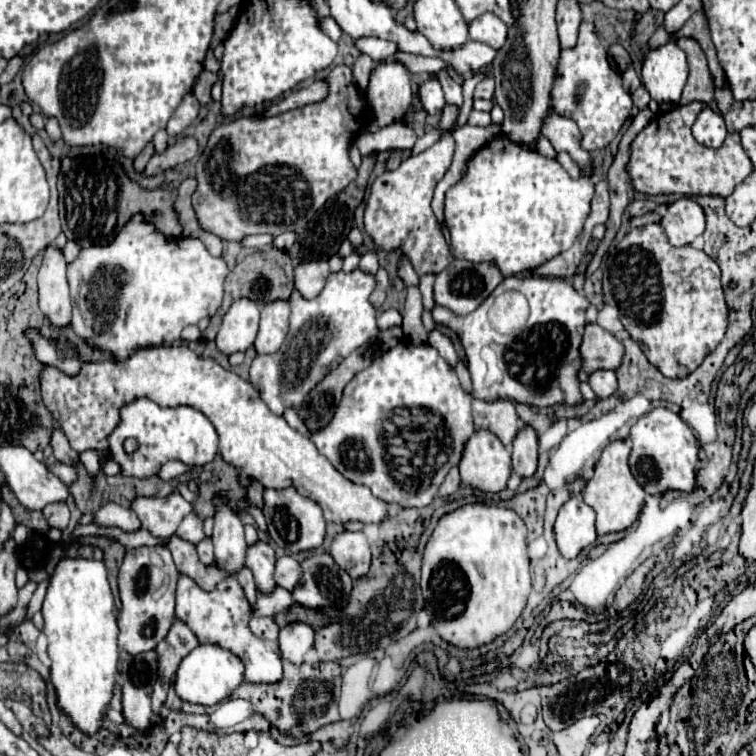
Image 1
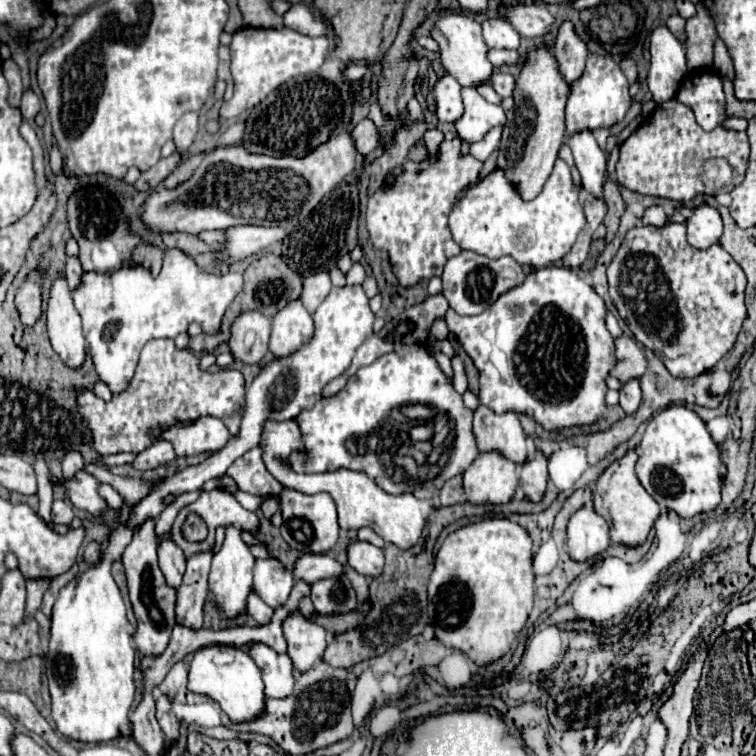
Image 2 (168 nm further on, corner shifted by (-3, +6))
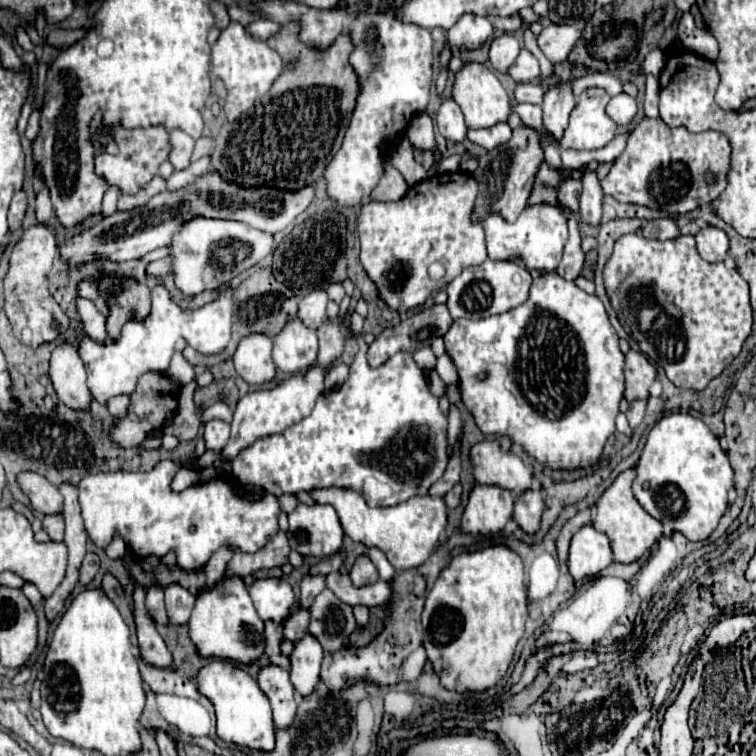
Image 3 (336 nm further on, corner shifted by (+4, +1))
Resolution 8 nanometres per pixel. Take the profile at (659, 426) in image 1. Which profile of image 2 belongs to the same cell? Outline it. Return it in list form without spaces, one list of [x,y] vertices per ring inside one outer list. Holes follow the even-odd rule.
[[[672,405],[666,407],[664,411],[656,413],[646,427],[646,433],[642,437],[642,443],[638,445],[638,463],[636,463],[636,475],[638,481],[642,483],[642,487],[654,497],[654,501],[662,507],[662,513],[666,511],[674,511],[680,517],[694,517],[698,513],[706,513],[706,511],[714,511],[720,501],[720,489],[722,489],[722,475],[724,475],[724,463],[720,459],[720,447],[718,443],[710,437],[706,423],[690,409],[686,409],[684,405]]]

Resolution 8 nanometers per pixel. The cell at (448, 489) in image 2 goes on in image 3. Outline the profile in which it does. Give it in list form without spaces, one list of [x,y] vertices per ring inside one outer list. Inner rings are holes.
[[[455,484],[445,496],[443,496],[447,508],[455,508],[461,502],[461,484]]]

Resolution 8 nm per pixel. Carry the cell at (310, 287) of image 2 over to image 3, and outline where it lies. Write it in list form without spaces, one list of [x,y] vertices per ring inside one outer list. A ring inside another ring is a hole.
[[[313,290],[307,296],[299,300],[299,320],[309,328],[319,328],[323,320],[327,318],[325,306],[327,306],[327,292],[325,290]]]

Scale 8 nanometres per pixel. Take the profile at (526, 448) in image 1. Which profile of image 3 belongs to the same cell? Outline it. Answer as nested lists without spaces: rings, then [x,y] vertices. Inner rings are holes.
[[[525,490],[515,498],[513,518],[525,532],[529,534],[537,532],[539,522],[541,522],[541,512],[543,512],[541,490]]]

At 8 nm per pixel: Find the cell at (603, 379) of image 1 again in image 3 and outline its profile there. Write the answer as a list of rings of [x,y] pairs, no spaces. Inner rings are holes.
[[[633,400],[633,402],[629,402],[629,410],[625,412],[625,416],[627,416],[631,428],[635,428],[635,426],[641,424],[643,414],[645,414],[645,402],[643,402],[643,400]]]

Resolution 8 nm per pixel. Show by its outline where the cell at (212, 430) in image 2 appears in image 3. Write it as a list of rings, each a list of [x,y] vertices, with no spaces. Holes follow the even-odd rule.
[[[211,420],[205,424],[203,440],[207,444],[207,450],[221,450],[225,442],[229,440],[229,424],[221,420]]]

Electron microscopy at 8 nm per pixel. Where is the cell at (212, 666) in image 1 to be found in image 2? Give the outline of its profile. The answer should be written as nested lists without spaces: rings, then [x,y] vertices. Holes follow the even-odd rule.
[[[212,645],[196,651],[190,663],[188,689],[194,693],[204,693],[210,699],[214,699],[222,707],[222,711],[230,717],[232,723],[246,723],[264,715],[266,693],[262,673],[254,663],[254,659],[242,649],[228,645]]]

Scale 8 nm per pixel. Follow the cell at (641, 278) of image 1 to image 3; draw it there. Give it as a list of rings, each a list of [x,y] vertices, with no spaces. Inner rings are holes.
[[[633,232],[633,234],[625,234],[621,236],[617,242],[615,242],[615,250],[611,254],[611,258],[607,260],[605,264],[605,270],[603,270],[603,280],[605,280],[605,290],[607,290],[607,296],[611,300],[611,306],[617,310],[617,316],[621,320],[621,324],[625,326],[625,330],[629,332],[629,336],[639,344],[639,350],[643,354],[647,354],[653,362],[657,362],[667,378],[677,386],[677,388],[685,388],[685,390],[703,390],[709,380],[713,380],[715,376],[719,376],[731,362],[733,358],[741,352],[741,346],[745,342],[745,338],[749,336],[751,332],[751,324],[753,324],[753,318],[751,318],[751,306],[749,306],[749,286],[747,282],[739,276],[739,272],[735,270],[735,266],[729,266],[729,262],[715,262],[715,264],[709,264],[705,260],[701,260],[701,256],[697,254],[695,250],[695,238],[693,236],[679,236],[679,238],[673,238],[673,240],[647,240],[645,236],[641,236],[641,232]]]

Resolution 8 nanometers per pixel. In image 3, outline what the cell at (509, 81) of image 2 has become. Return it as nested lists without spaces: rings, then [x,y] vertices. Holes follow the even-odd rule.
[[[517,84],[513,96],[515,96],[517,102],[541,104],[541,100],[543,100],[543,88],[539,88],[535,84]]]

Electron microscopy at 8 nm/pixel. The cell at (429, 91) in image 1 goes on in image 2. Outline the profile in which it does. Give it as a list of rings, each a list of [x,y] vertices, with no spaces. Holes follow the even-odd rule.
[[[450,75],[438,79],[436,83],[436,103],[438,103],[438,119],[442,123],[456,123],[464,113],[464,103],[460,97],[460,85]]]

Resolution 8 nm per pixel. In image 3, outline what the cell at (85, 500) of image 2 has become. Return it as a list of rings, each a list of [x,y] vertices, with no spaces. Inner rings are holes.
[[[163,460],[149,472],[97,472],[85,476],[77,490],[89,538],[99,548],[105,548],[113,534],[119,532],[127,546],[137,552],[137,558],[149,552],[161,558],[169,550],[175,550],[181,568],[201,568],[221,544],[231,544],[239,552],[257,552],[279,530],[277,516],[281,508],[277,496],[265,494],[261,500],[249,502],[227,478],[215,478],[173,494],[169,482],[179,468],[171,460]]]

